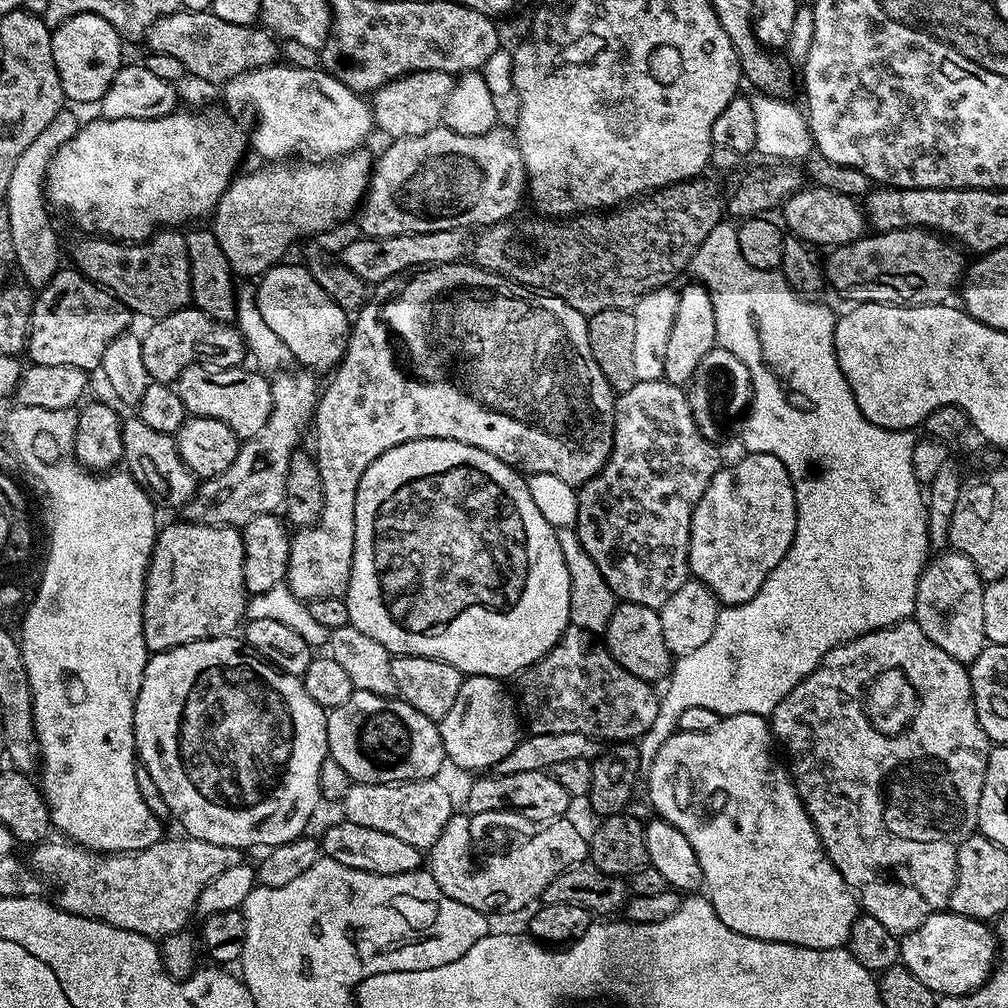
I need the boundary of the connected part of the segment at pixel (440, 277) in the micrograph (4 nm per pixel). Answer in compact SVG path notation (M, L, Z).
M472 262L425 266L419 270L413 271L411 274L391 276L390 279L375 285L368 303L365 304L359 312L355 313L354 323L351 325L348 334L348 347L344 349L344 357L340 359L340 363L336 365L334 371L331 373L330 379L332 379L332 381L329 382L328 389L326 389L325 392L323 389L323 391L319 393L316 401L316 411L314 413L314 428L316 424L316 448L314 447L314 455L318 462L318 470L322 474L324 509L320 515L319 522L313 524L311 528L299 529L288 542L288 575L286 577L286 583L288 589L291 590L298 599L305 602L317 600L318 598L343 597L345 593L347 593L348 579L352 573L352 559L354 558L354 550L356 549L356 539L354 538L354 502L356 501L358 482L362 478L362 474L366 474L366 466L370 466L370 462L374 462L374 458L378 458L383 452L390 450L394 446L398 446L402 442L438 438L439 440L462 442L466 446L478 446L478 450L486 450L486 454L494 454L494 458L506 462L510 467L519 470L521 473L554 474L554 478L562 478L562 482L566 482L573 486L579 485L581 482L590 479L591 476L595 476L596 473L599 472L600 467L608 460L609 450L612 449L612 405L614 403L614 393L610 385L606 382L602 370L598 370L598 362L594 362L594 358L590 354L590 346L588 345L588 321L586 317L578 310L574 310L574 306L566 306L566 302L562 302L562 298L541 294L539 291L524 287L523 284L517 284L503 276L498 276L494 272L486 272L482 268L477 268L475 263Z

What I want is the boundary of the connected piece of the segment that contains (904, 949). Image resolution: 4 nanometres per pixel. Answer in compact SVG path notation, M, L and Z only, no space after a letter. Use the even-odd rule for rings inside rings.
M951 910L936 912L922 926L899 937L899 963L908 967L937 997L965 996L983 986L998 959L993 929L983 920L966 918Z

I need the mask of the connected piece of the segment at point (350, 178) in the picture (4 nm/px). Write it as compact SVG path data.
M357 150L319 162L292 162L289 168L284 162L268 162L263 165L265 168L260 168L257 172L248 172L245 176L237 175L232 183L219 193L215 213L210 220L218 246L222 254L226 254L226 262L232 267L233 273L237 277L259 278L287 257L284 255L295 240L300 240L303 236L316 236L319 232L328 232L352 211L353 215L361 207L372 175L374 156L373 153L364 151Z

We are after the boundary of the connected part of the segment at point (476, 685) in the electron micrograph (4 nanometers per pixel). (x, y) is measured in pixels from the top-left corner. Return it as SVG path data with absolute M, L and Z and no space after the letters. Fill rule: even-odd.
M468 676L462 682L462 690L458 690L454 706L450 706L446 718L438 722L445 757L460 768L495 769L496 764L502 762L502 758L506 758L506 754L510 754L510 750L514 750L516 743L522 739L522 717L509 689L507 692L500 684L503 683L495 676Z

